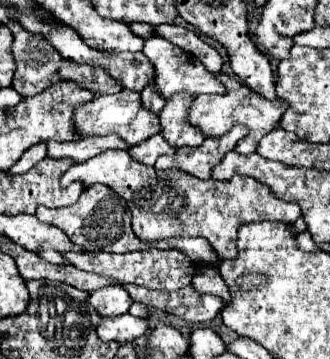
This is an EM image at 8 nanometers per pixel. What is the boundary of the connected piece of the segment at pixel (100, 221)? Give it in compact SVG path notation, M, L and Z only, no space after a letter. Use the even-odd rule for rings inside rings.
M94 184L90 188L86 188L78 202L74 202L72 206L66 208L38 208L36 216L40 222L58 226L76 246L88 250L88 252L132 252L132 250L146 250L148 246L144 246L144 242L140 238L136 238L136 234L130 228L130 210L128 204L124 202L124 198L120 194L116 194L114 190L110 190L104 184Z

